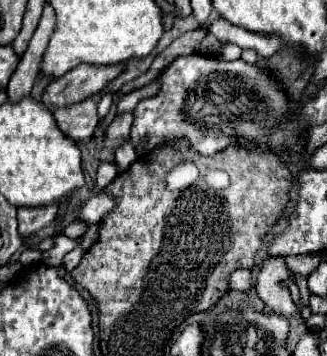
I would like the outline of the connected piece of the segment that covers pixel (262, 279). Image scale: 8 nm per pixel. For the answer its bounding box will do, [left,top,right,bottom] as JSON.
[256,257,296,317]

